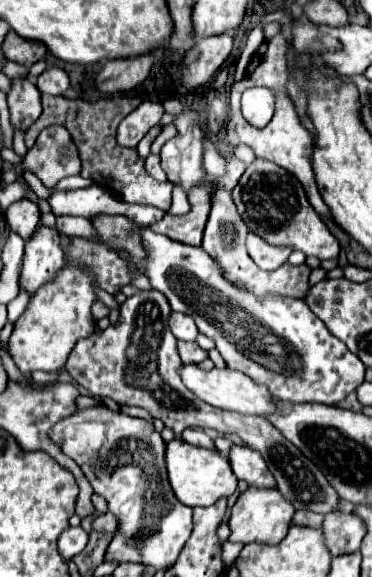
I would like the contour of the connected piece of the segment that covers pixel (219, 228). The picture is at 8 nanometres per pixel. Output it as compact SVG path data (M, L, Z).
M213 185L211 189L211 211L209 211L209 219L207 219L207 227L205 227L205 235L203 235L203 249L219 263L219 267L223 269L225 277L231 277L231 281L235 281L237 285L243 285L247 289L251 289L251 293L255 295L267 295L267 293L279 293L279 295L289 295L289 297L299 297L303 299L307 289L309 289L309 269L305 265L299 267L291 267L291 265L283 265L275 271L263 271L259 269L251 257L247 255L245 249L245 237L247 237L247 225L243 225L243 219L239 217L235 203L231 199L231 191L223 189L221 185Z

